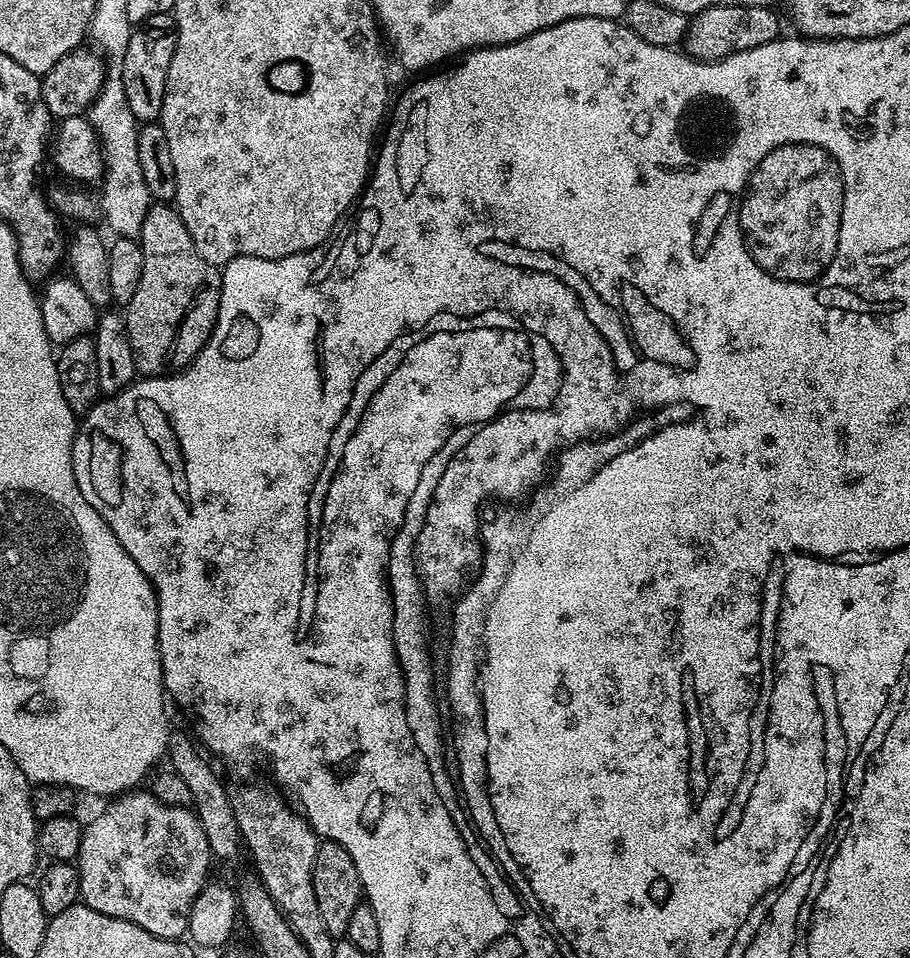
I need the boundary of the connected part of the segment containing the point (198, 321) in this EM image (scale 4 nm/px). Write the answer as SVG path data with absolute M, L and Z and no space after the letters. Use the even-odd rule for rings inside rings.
M154 202L148 207L138 243L142 250L142 278L138 278L138 290L134 290L134 298L128 300L122 315L137 373L141 377L159 376L169 370L185 368L199 354L202 346L206 346L218 318L222 294L221 269L198 254L179 212L168 202Z

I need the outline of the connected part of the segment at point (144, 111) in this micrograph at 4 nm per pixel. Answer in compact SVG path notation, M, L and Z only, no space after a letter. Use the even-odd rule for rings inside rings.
M171 15L155 16L133 31L130 42L126 46L122 59L119 61L118 71L120 81L124 83L126 102L130 102L130 110L138 122L159 121L162 110L162 98L166 90L166 74L170 70L170 58L174 58L174 46L176 45L176 29Z

